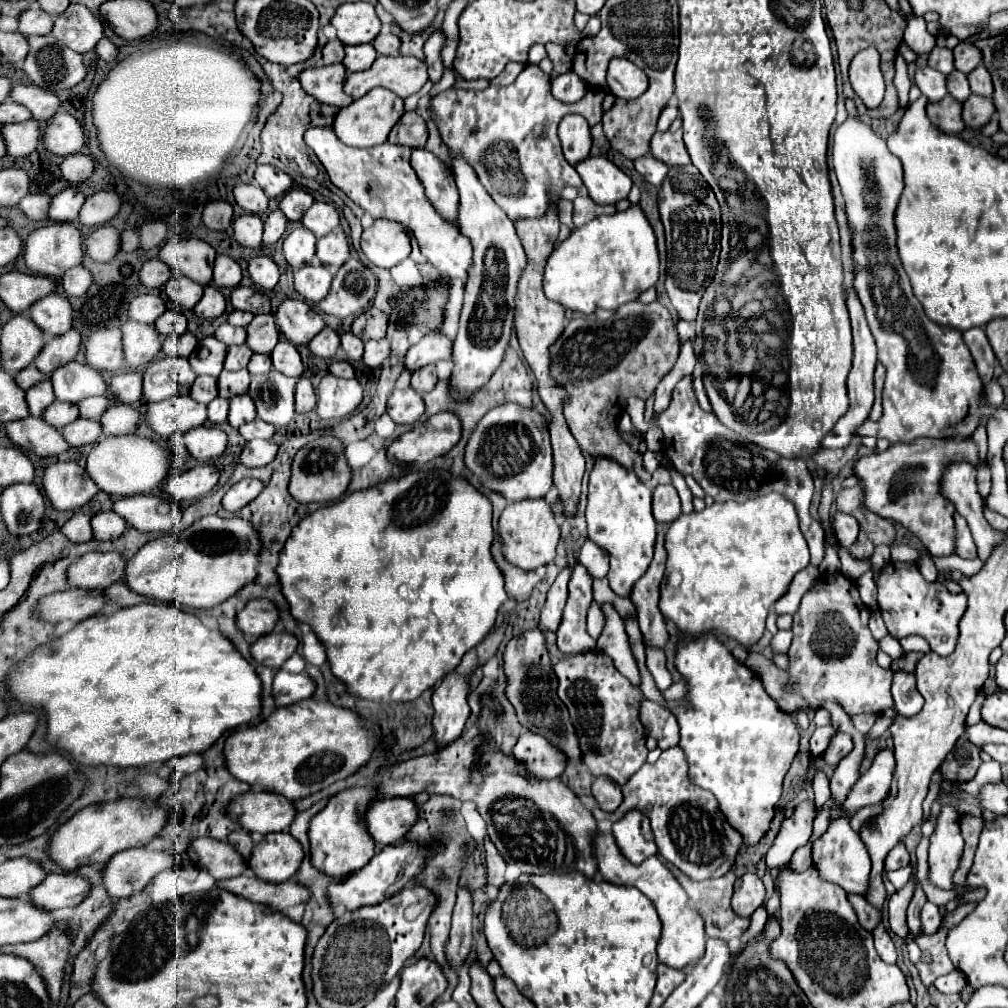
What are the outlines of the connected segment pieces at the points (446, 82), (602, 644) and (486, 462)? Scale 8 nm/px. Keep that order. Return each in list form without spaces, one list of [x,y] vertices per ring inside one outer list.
[[[445,69],[441,80],[438,82],[438,84],[435,84],[431,89],[428,101],[430,102],[440,92],[452,87],[454,83],[455,83],[454,70]]]
[[[602,605],[602,607],[606,611],[606,627],[598,639],[598,649],[602,649],[606,655],[614,659],[618,671],[622,671],[622,675],[628,677],[632,685],[640,685],[640,671],[628,643],[624,621],[620,619],[620,615],[614,611],[612,605]]]
[[[504,403],[494,407],[480,419],[478,429],[474,431],[474,435],[466,445],[466,465],[476,477],[480,477],[480,483],[484,487],[504,495],[510,503],[530,497],[532,499],[544,497],[552,487],[552,447],[546,417],[540,415],[536,409],[526,409],[516,403]]]

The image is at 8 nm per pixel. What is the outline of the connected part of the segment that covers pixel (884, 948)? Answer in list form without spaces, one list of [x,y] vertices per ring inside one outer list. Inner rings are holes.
[[[878,923],[878,927],[872,931],[872,935],[874,935],[874,943],[876,943],[878,955],[880,955],[886,963],[896,963],[896,947],[894,947],[892,937],[888,935],[884,923]]]

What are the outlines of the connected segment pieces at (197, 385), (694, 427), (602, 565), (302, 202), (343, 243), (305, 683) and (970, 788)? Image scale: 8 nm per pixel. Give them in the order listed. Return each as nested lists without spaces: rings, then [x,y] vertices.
[[[202,375],[194,381],[190,389],[190,397],[194,397],[200,403],[210,403],[214,397],[218,397],[218,381],[212,375]]]
[[[686,375],[678,381],[672,391],[670,407],[658,417],[658,427],[664,433],[662,451],[666,459],[684,475],[692,475],[698,485],[712,495],[716,501],[736,501],[744,503],[746,499],[762,497],[768,493],[780,493],[788,501],[794,503],[800,529],[810,547],[810,563],[820,565],[824,559],[824,529],[820,521],[816,521],[808,507],[814,493],[812,475],[802,459],[786,459],[776,455],[774,451],[762,449],[754,443],[742,441],[734,431],[718,423],[714,413],[706,413],[700,409],[698,399],[692,387],[694,375]]]
[[[586,539],[584,545],[580,547],[578,565],[586,567],[588,575],[592,577],[592,581],[602,579],[602,577],[606,577],[606,573],[608,573],[608,559],[606,559],[606,553],[604,553],[600,547],[596,547],[594,543],[590,543],[588,539]]]
[[[292,189],[288,191],[282,201],[280,201],[280,209],[282,213],[290,219],[290,221],[300,221],[302,215],[306,213],[306,209],[314,203],[312,195],[306,189]]]
[[[336,227],[330,231],[330,235],[324,235],[316,243],[316,257],[324,265],[344,265],[346,259],[350,257],[350,245],[348,239],[342,231],[342,227]]]
[[[280,669],[274,677],[274,697],[278,705],[290,705],[312,697],[316,681],[304,673],[288,673]]]
[[[995,760],[982,762],[973,780],[962,783],[961,789],[976,797],[982,786],[986,783],[998,783],[1002,781],[1001,765]]]

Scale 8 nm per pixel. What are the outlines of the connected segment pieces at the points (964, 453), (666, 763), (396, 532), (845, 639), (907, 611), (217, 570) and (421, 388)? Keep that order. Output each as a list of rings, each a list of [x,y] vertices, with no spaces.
[[[918,437],[910,443],[898,441],[890,445],[884,453],[864,455],[854,463],[854,475],[862,485],[862,505],[894,523],[906,527],[932,555],[952,555],[954,553],[954,503],[942,495],[942,473],[948,463],[966,461],[980,467],[978,445],[972,437],[948,437],[930,439]]]
[[[680,747],[662,751],[656,763],[644,763],[638,773],[634,773],[630,781],[622,785],[622,793],[622,805],[614,813],[610,813],[608,819],[618,821],[630,809],[642,811],[650,819],[658,853],[668,863],[678,867],[684,875],[694,881],[702,881],[722,877],[732,869],[738,849],[742,847],[742,835],[740,841],[728,835],[728,825],[716,797],[710,791],[696,787],[688,779],[688,761]]]
[[[432,469],[424,473],[408,473],[398,479],[386,479],[368,489],[354,491],[334,505],[326,505],[302,519],[294,533],[286,541],[286,547],[280,555],[278,577],[282,579],[282,593],[290,603],[292,615],[300,623],[308,623],[318,639],[326,645],[328,661],[332,665],[332,673],[348,685],[352,695],[370,699],[370,701],[412,701],[428,687],[434,687],[440,677],[454,671],[462,661],[464,653],[476,647],[486,633],[494,627],[500,605],[508,599],[504,591],[504,575],[492,557],[492,503],[484,497],[476,487],[472,487],[464,477],[454,477],[446,469]]]
[[[842,573],[826,575],[826,577],[818,579],[814,583],[814,587],[808,589],[800,601],[800,607],[794,613],[792,631],[794,631],[794,639],[792,639],[792,645],[788,651],[788,655],[790,655],[788,671],[774,669],[774,665],[758,653],[748,653],[748,659],[746,659],[746,665],[760,675],[766,693],[778,703],[780,709],[784,709],[788,713],[800,711],[800,709],[818,709],[818,705],[822,701],[830,699],[830,701],[836,701],[846,713],[854,715],[854,713],[866,713],[866,711],[880,713],[894,705],[892,693],[890,693],[894,673],[890,669],[882,669],[876,663],[878,643],[868,629],[868,609],[862,603],[862,599],[858,597],[854,579],[850,579]]]
[[[890,561],[882,567],[878,579],[878,605],[882,619],[888,627],[888,633],[896,639],[906,635],[924,637],[932,651],[946,657],[956,649],[958,639],[958,621],[966,611],[966,593],[950,593],[940,583],[928,583],[916,563]]]
[[[206,515],[186,531],[146,543],[126,565],[124,583],[138,595],[208,609],[224,603],[258,577],[262,539],[248,519]]]
[[[434,365],[422,367],[422,369],[418,369],[418,371],[412,373],[412,387],[414,387],[418,393],[432,391],[436,383],[438,383],[438,377],[436,377],[436,369],[434,369]]]

